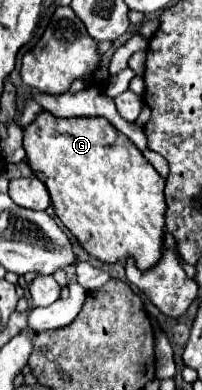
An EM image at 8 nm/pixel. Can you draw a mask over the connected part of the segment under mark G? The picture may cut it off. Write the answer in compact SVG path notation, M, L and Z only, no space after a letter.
M41 111L27 127L23 127L23 147L27 151L27 163L33 169L35 177L41 179L51 195L51 205L55 209L55 215L63 221L63 225L79 239L79 243L85 247L85 251L93 257L97 257L103 263L117 263L119 259L125 257L133 257L137 267L141 271L153 267L157 263L157 259L161 257L161 247L163 247L163 233L165 233L165 197L163 197L163 177L153 169L153 165L143 157L143 153L125 137L121 135L117 129L113 129L113 125L105 119L105 117L55 117L49 111Z

